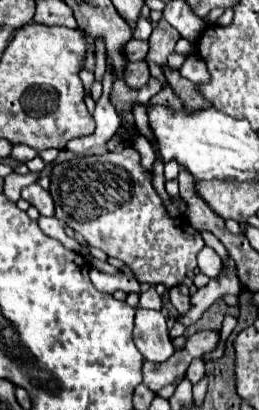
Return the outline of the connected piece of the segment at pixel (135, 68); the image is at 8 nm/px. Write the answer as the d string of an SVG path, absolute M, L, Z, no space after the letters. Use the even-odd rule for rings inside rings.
M140 60L140 62L126 62L122 78L128 84L128 88L132 88L132 90L142 88L148 82L148 78L150 78L148 64L144 60Z

